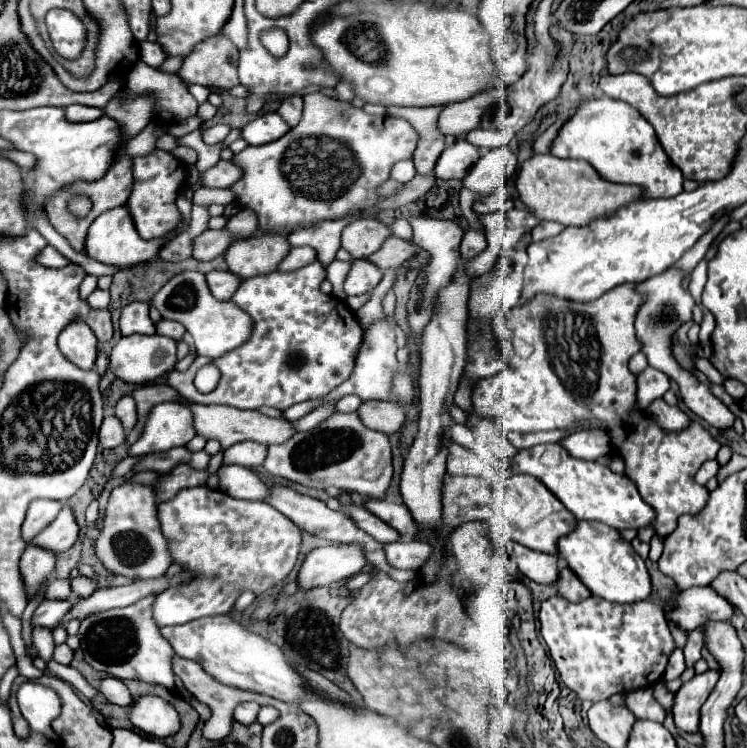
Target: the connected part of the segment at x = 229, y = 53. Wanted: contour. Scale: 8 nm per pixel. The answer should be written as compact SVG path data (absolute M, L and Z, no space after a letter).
M213 36L199 42L185 58L179 76L195 80L207 88L233 88L237 78L237 48L225 36Z

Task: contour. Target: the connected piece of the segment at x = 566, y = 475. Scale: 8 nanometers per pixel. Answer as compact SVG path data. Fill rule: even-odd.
M539 444L519 450L511 458L509 472L517 474L519 470L539 478L579 520L599 520L615 530L639 530L655 522L655 510L637 494L637 486L633 486L633 480L627 478L627 474L617 474L597 460L581 462L571 454L565 454L561 444Z

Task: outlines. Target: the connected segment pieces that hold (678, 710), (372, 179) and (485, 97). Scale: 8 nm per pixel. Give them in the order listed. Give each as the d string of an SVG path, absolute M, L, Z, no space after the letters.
M707 670L703 674L695 674L689 682L685 682L675 692L673 718L675 726L683 732L699 732L701 722L701 706L709 696L709 690L717 684L719 670Z
M321 92L303 96L303 118L277 142L263 146L247 146L241 154L233 156L233 162L243 168L243 178L233 184L237 202L243 208L251 208L259 216L259 230L293 230L299 226L309 226L311 222L341 218L355 214L357 210L367 210L373 206L377 196L377 186L389 178L391 166L403 158L411 158L417 146L417 132L403 118L391 116L369 116L349 102L337 102Z
M495 88L491 92L475 94L465 102L455 102L445 106L439 118L439 130L443 134L453 134L453 136L461 136L475 130L479 126L479 118L483 110L489 108L503 94L505 94L505 88Z

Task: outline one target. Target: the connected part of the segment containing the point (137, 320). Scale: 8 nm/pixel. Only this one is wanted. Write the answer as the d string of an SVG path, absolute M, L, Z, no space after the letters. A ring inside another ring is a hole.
M133 302L121 310L121 334L153 334L155 326L149 318L149 304Z

